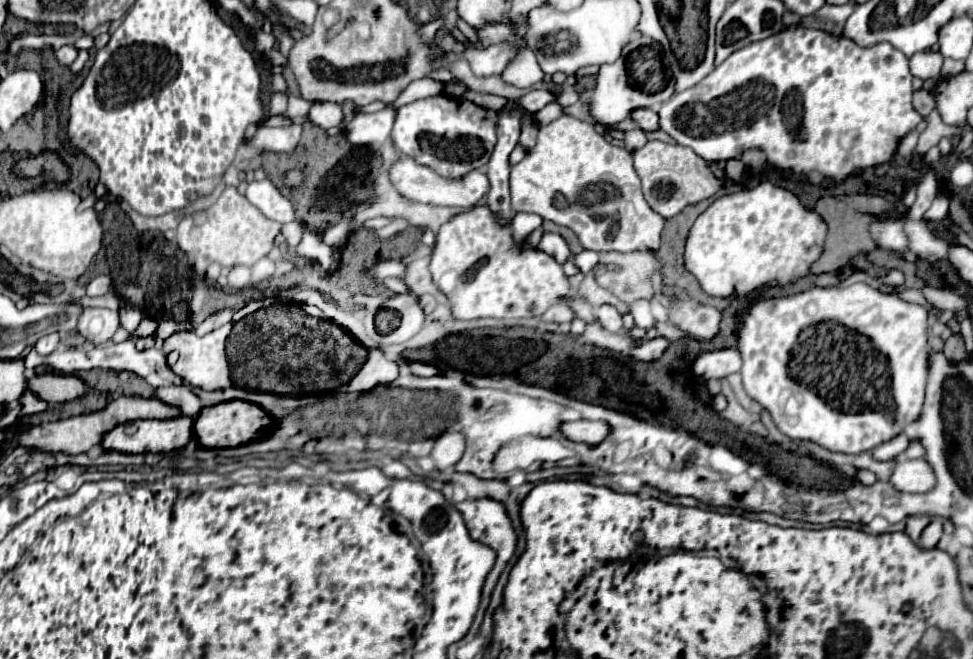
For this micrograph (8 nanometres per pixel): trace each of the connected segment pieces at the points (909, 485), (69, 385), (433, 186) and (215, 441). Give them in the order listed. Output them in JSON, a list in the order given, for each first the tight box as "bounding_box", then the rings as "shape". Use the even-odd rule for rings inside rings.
[{"bounding_box":[891,442,937,492],"shape":[[[912,442],[905,452],[897,456],[891,484],[899,492],[929,492],[935,488],[937,478],[925,454],[919,442]]]},{"bounding_box":[29,372,87,406],"shape":[[[47,372],[41,376],[31,376],[29,390],[39,394],[39,398],[47,400],[51,406],[59,406],[81,398],[87,392],[87,386],[83,386],[83,380],[79,376]]]},{"bounding_box":[391,158,489,208],"shape":[[[399,158],[391,166],[391,182],[403,196],[407,196],[415,202],[427,202],[427,204],[439,204],[439,206],[459,206],[459,208],[475,206],[479,202],[479,198],[489,190],[489,180],[481,170],[471,170],[469,174],[465,174],[459,180],[449,180],[449,178],[435,174],[435,170],[431,170],[427,166],[415,164],[411,158]]]},{"bounding_box":[195,400,273,448],"shape":[[[233,400],[233,402],[221,402],[217,406],[203,408],[199,418],[195,420],[195,438],[205,446],[205,448],[235,448],[241,444],[249,444],[255,438],[265,438],[267,430],[273,426],[271,414],[267,414],[261,406]]]}]

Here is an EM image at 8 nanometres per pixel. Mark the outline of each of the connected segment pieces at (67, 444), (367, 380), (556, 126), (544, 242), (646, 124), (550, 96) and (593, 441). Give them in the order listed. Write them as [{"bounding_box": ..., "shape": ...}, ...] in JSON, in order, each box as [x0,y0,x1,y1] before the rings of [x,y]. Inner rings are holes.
[{"bounding_box":[7,396,181,454],"shape":[[[119,396],[111,404],[107,404],[99,412],[83,414],[83,416],[73,416],[67,420],[57,420],[49,424],[41,424],[35,428],[21,426],[19,434],[9,434],[7,438],[7,448],[13,450],[19,444],[25,444],[27,448],[37,448],[37,450],[47,450],[47,452],[63,452],[63,454],[81,454],[89,452],[91,448],[101,448],[103,444],[103,434],[107,430],[113,430],[119,424],[133,422],[133,420],[167,420],[167,418],[177,418],[181,416],[181,410],[177,406],[167,406],[165,402],[159,402],[157,398],[139,398],[139,396]]]},{"bounding_box":[345,348,399,392],"shape":[[[371,348],[369,360],[361,366],[355,378],[345,386],[347,392],[367,392],[375,386],[389,384],[399,376],[399,366],[396,362],[387,360],[383,352]]]},{"bounding_box":[511,116,665,252],"shape":[[[561,116],[559,120],[539,128],[537,144],[527,150],[525,158],[511,166],[511,206],[515,212],[539,214],[543,220],[551,220],[559,226],[571,228],[579,242],[587,250],[595,252],[659,252],[661,230],[665,218],[655,214],[641,192],[639,176],[633,168],[633,156],[625,148],[617,148],[599,134],[599,130],[573,116]]]},{"bounding_box":[539,234,571,264],"shape":[[[543,234],[539,246],[539,250],[545,250],[549,256],[553,256],[559,264],[565,264],[571,258],[571,250],[569,244],[559,236],[559,234]]]},{"bounding_box":[631,108,657,132],"shape":[[[639,108],[639,110],[631,110],[631,118],[639,124],[641,130],[649,132],[649,130],[657,130],[657,114],[651,108]]]},{"bounding_box":[519,88,557,112],"shape":[[[539,88],[539,90],[531,90],[527,96],[519,98],[519,104],[529,110],[529,112],[539,112],[543,106],[547,106],[549,102],[553,102],[557,98],[555,92],[549,92],[547,88]]]},{"bounding_box":[561,420,611,446],"shape":[[[575,420],[575,422],[563,422],[561,430],[573,442],[585,442],[589,446],[597,446],[599,442],[603,442],[603,438],[607,438],[607,430],[611,430],[611,426],[607,422]]]}]

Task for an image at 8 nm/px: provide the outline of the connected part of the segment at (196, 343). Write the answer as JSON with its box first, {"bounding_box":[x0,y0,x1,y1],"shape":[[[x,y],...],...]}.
{"bounding_box":[163,324,231,390],"shape":[[[231,324],[229,326],[223,326],[219,330],[213,330],[205,336],[197,336],[195,332],[189,332],[189,330],[183,330],[183,332],[175,332],[173,336],[169,336],[165,342],[163,342],[163,350],[167,352],[167,356],[171,352],[177,352],[179,360],[175,362],[169,362],[171,370],[181,376],[187,384],[191,386],[199,386],[203,390],[223,390],[223,388],[229,388],[231,386],[231,376],[229,376],[229,362],[227,362],[227,356],[225,356],[225,338],[231,330]]]}

